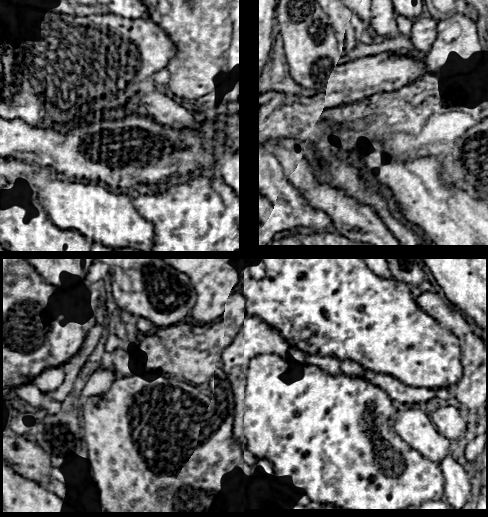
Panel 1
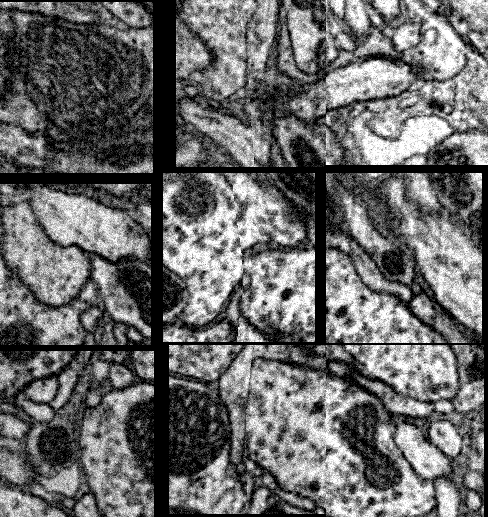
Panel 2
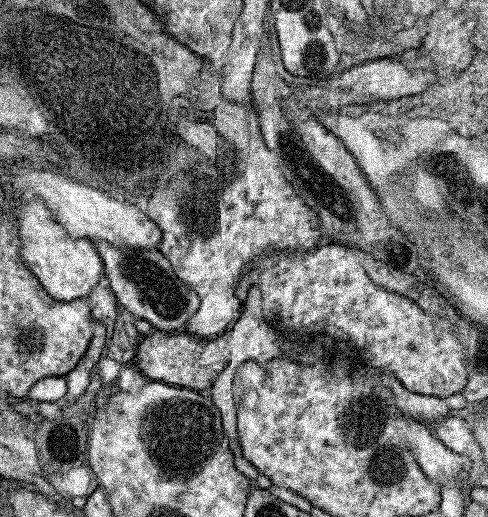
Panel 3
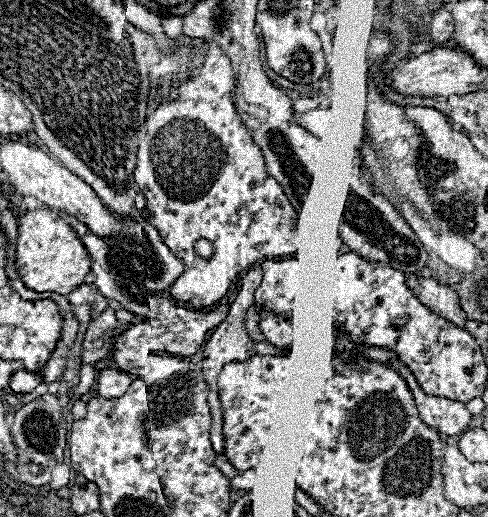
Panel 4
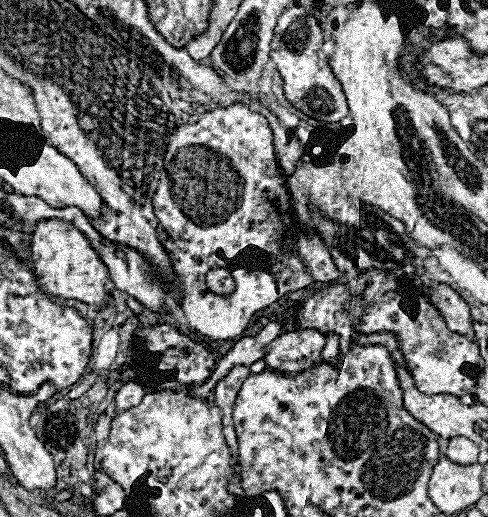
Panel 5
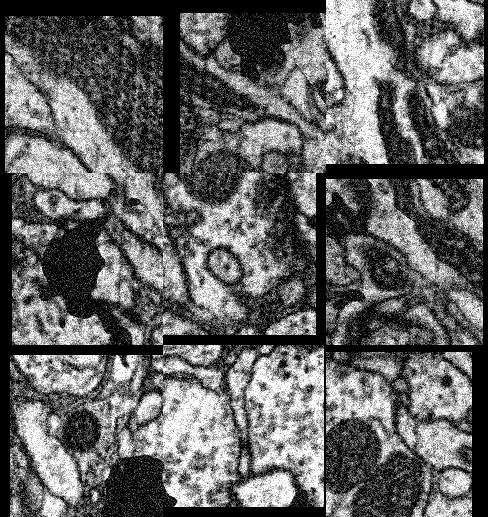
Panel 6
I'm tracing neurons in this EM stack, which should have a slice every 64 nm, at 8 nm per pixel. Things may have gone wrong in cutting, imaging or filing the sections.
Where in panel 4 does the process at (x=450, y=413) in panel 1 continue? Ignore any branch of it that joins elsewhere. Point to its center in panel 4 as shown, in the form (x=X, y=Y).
(x=477, y=445)

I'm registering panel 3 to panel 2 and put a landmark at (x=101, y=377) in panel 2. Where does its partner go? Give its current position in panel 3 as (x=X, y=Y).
(x=110, y=376)

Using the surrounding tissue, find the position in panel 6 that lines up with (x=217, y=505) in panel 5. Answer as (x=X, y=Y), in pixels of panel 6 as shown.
(x=227, y=489)

